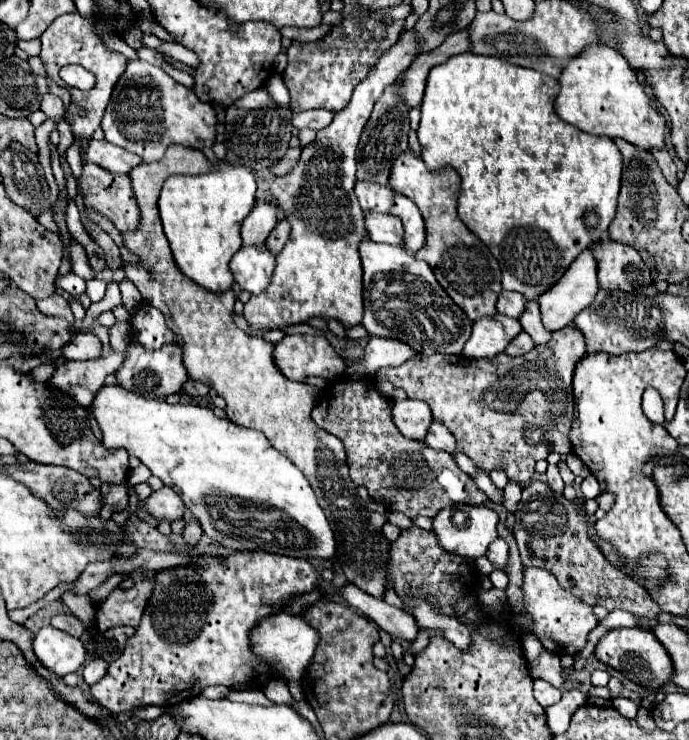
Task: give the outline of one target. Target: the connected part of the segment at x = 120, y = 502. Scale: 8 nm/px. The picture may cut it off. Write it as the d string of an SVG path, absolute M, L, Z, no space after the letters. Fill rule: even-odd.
M103 482L101 484L101 492L103 492L103 504L113 506L115 510L125 510L127 508L127 482L121 484L109 484Z

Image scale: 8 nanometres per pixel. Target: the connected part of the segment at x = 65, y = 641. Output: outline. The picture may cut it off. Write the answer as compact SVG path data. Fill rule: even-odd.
M43 626L33 638L33 652L39 662L55 672L57 676L65 676L69 672L77 672L83 664L83 644L79 638L61 632L53 626Z

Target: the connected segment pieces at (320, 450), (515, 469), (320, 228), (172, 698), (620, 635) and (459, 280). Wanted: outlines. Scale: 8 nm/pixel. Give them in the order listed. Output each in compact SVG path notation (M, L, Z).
M169 146L159 162L139 164L129 172L141 220L139 228L121 234L123 246L139 256L139 262L123 264L125 276L137 286L145 302L171 318L167 322L169 328L181 336L183 364L189 376L197 382L209 384L227 402L227 418L231 422L263 432L271 446L285 454L309 480L319 506L327 510L325 514L337 540L337 558L347 580L363 592L383 598L387 584L387 540L381 538L381 528L387 522L387 516L365 510L365 502L359 500L355 492L357 486L349 478L341 440L313 424L311 410L316 406L321 390L285 378L273 360L275 346L265 338L251 336L235 326L233 290L223 294L209 292L183 276L173 262L157 210L159 190L165 178L169 178L169 168L171 174L201 174L211 170L211 164L201 150Z
M567 326L563 330L553 332L553 340L551 340L551 348L533 348L531 352L523 354L523 356L509 356L505 352L501 352L499 356L491 358L491 360L473 360L473 358L465 358L465 356L443 356L443 354L431 354L425 356L421 352L413 354L405 364L397 366L397 368L383 368L377 372L377 378L381 380L389 380L395 388L403 388L407 392L409 398L417 398L417 400L425 400L433 412L435 418L439 418L449 432L455 436L457 440L457 450L467 454L477 468L489 472L491 468L501 468L505 470L509 480L515 482L529 482L533 478L533 466L537 460L543 460L549 456L549 452L559 452L559 454L569 454L571 452L571 440L569 440L569 432L571 432L571 424L573 424L573 410L575 410L575 402L573 402L573 374L575 374L575 366L577 362L585 356L585 344L583 344L583 336L579 336L579 332L575 332L575 328Z
M405 32L401 40L387 50L377 66L369 72L369 76L355 88L351 102L339 110L333 118L333 122L317 132L317 138L313 144L305 146L301 152L301 158L295 162L289 174L277 176L271 184L271 198L273 204L285 214L287 222L291 224L291 234L285 244L285 248L277 254L277 264L271 276L271 282L265 292L251 296L245 304L245 320L251 324L253 330L261 328L281 328L289 324L301 324L309 318L321 316L321 318L337 318L343 322L343 326L355 326L363 320L363 270L361 270L361 258L359 258L359 244L367 238L365 228L365 214L359 206L359 200L353 192L355 186L355 150L359 144L361 130L365 128L371 110L375 102L379 100L383 88L391 84L391 80L397 80L405 68L411 64L411 52L415 52L415 44L411 44L411 32Z
M235 552L231 556L215 556L215 554L201 554L197 556L197 560L201 560L203 564L189 564L189 566L177 566L177 568L167 568L167 570L161 570L161 572L155 572L155 588L153 588L153 594L145 606L145 612L143 612L143 618L141 618L141 624L135 628L135 634L131 638L127 638L127 644L125 644L125 650L123 654L113 660L107 668L107 674L91 686L91 694L93 698L103 704L109 712L115 712L115 714L121 714L121 712L127 712L129 708L135 708L135 706L163 706L163 708L169 708L169 706L175 706L175 704L181 704L183 700L189 700L197 694L201 694L201 690L205 686L211 686L211 684L223 684L231 690L263 690L271 680L277 678L277 670L271 662L259 658L253 650L251 650L251 642L249 642L249 636L251 636L251 630L267 616L271 614L277 614L281 612L287 602L291 598L297 598L301 594L307 594L307 592L313 592L317 590L319 586L319 572L317 568L303 560L303 558L289 558L289 556L281 556L281 554L269 554L269 552Z
M613 628L609 630L595 648L597 660L619 670L623 676L633 680L639 686L649 690L659 690L663 684L671 680L671 660L667 660L667 652L659 648L659 640L651 636L651 630L645 628Z
M407 150L399 154L393 162L389 186L407 196L417 204L417 208L423 214L425 230L427 230L427 242L425 246L415 254L415 258L425 260L431 270L435 272L439 284L445 288L445 292L467 312L471 320L493 316L497 314L495 304L499 298L501 288L501 268L489 248L475 236L457 216L457 196L461 188L459 174L453 168L441 168L441 170L429 170L421 156Z

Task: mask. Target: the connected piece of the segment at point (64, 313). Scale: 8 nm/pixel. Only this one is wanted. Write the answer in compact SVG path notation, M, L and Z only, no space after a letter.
M51 294L51 296L45 298L45 300L37 300L37 308L39 308L45 316L67 320L71 330L73 330L73 322L77 322L75 316L73 316L73 312L71 312L71 308L69 308L69 302L67 302L63 296L59 296L59 294Z

